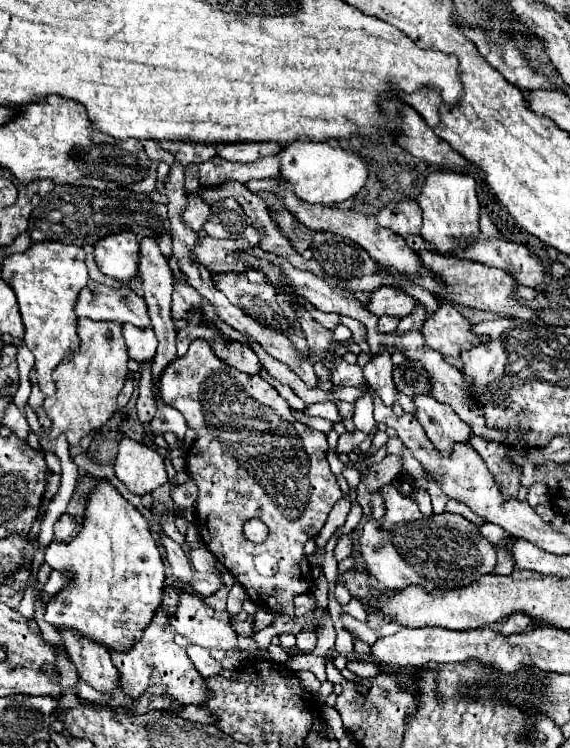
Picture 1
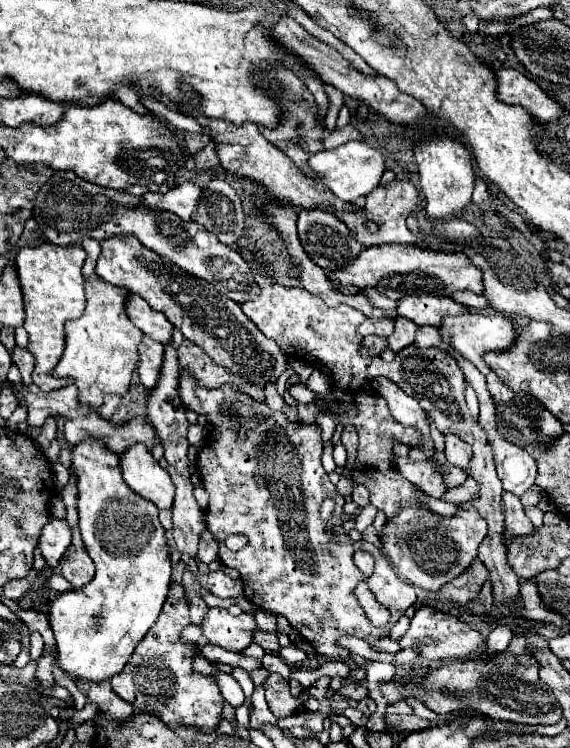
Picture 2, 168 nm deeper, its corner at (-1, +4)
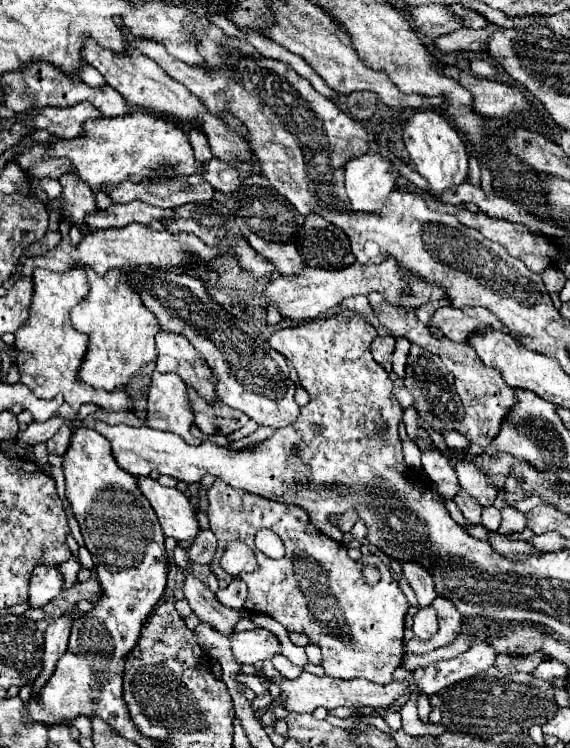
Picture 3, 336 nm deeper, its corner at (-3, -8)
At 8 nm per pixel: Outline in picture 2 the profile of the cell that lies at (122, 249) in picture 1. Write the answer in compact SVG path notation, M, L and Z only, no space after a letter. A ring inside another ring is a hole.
M114 236L102 242L96 274L110 284L124 286L132 294L142 296L150 308L164 312L184 338L200 346L216 364L224 366L232 374L240 374L246 382L264 388L286 372L288 354L272 338L258 332L256 324L242 312L238 302L220 294L214 284L208 284L206 280L184 272L176 264L162 260L156 252L142 248L134 236Z

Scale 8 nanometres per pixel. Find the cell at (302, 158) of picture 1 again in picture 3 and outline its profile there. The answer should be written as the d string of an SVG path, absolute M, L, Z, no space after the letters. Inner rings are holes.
M364 154L344 166L344 188L352 210L376 210L390 196L398 170L378 154Z

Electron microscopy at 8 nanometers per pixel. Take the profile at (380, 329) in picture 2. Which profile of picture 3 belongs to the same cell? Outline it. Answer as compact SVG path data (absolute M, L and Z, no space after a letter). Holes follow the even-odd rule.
M376 336L370 350L374 354L374 358L378 360L378 364L384 368L384 370L392 370L392 350L394 350L394 338L392 336Z

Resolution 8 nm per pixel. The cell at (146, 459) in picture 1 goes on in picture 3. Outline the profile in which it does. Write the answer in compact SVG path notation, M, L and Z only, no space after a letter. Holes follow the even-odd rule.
M136 476L140 492L152 504L162 530L180 542L190 540L198 534L198 520L192 512L190 500L176 488L166 488L150 476Z

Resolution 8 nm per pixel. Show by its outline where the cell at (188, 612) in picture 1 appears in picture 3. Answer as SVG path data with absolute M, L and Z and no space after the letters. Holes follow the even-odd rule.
M262 628L232 632L232 636L228 638L232 644L232 654L238 664L256 664L266 658L272 658L274 654L280 654L278 638Z

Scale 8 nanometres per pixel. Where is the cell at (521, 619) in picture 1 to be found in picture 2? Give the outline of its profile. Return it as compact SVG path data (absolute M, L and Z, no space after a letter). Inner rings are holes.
M496 626L488 636L486 636L486 650L488 652L504 652L512 640L514 632L510 626Z

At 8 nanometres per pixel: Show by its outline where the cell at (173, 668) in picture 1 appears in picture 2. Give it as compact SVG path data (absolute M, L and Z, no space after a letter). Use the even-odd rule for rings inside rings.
M172 584L164 602L164 610L160 612L154 628L150 628L150 632L136 646L126 668L114 676L114 680L110 680L110 686L122 700L136 706L140 712L158 716L172 730L186 726L200 732L216 732L222 720L224 698L214 678L196 674L192 670L196 652L184 646L180 640L180 632L188 624L190 618L188 604L184 600L184 588L180 584Z

